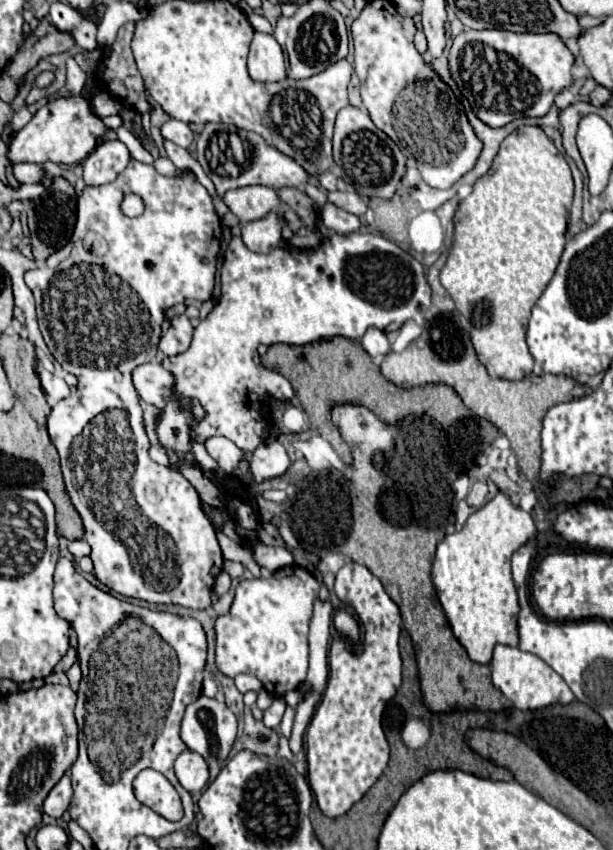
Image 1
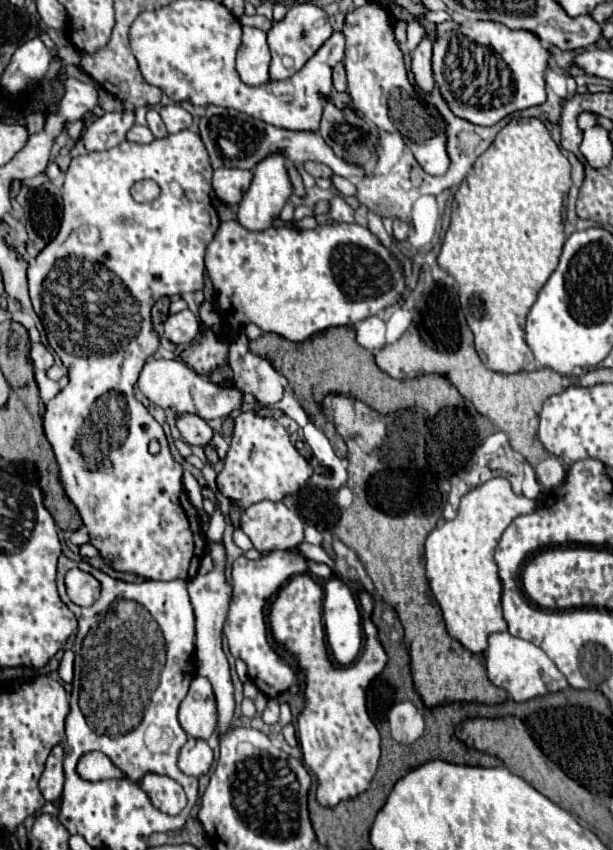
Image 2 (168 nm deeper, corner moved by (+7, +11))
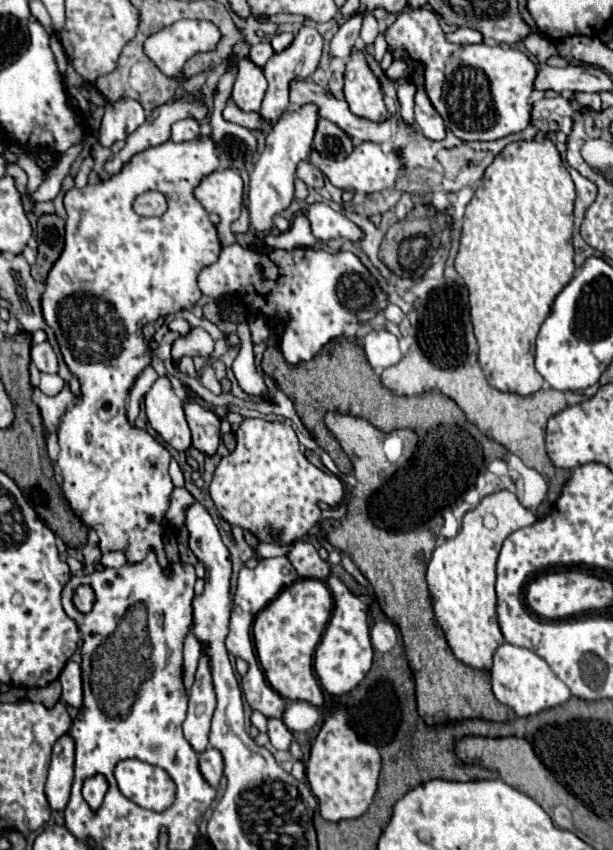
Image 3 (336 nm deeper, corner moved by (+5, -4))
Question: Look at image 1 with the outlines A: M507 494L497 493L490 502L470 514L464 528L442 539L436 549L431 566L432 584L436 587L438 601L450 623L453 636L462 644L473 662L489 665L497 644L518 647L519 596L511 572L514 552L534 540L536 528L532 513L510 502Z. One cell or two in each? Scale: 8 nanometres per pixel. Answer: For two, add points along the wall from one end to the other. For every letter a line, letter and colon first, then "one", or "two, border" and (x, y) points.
A: one

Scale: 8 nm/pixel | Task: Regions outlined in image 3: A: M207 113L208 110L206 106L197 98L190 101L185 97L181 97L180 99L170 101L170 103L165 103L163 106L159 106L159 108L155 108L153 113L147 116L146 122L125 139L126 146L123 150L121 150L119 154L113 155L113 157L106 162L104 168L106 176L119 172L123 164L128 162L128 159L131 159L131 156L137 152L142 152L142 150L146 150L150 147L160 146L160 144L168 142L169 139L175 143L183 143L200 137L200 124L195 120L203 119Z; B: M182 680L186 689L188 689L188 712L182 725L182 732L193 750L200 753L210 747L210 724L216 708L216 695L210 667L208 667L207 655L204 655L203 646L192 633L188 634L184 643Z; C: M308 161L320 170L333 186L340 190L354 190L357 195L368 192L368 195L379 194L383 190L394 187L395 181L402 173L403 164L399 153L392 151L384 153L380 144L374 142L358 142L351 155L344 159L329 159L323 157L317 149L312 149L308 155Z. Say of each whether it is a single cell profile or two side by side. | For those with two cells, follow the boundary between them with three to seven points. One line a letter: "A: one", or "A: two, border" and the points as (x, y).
A: two, border (195, 119), (190, 116), (175, 121), (169, 128), (170, 138)
B: two, border (202, 649), (194, 674), (194, 682), (188, 689)
C: one

